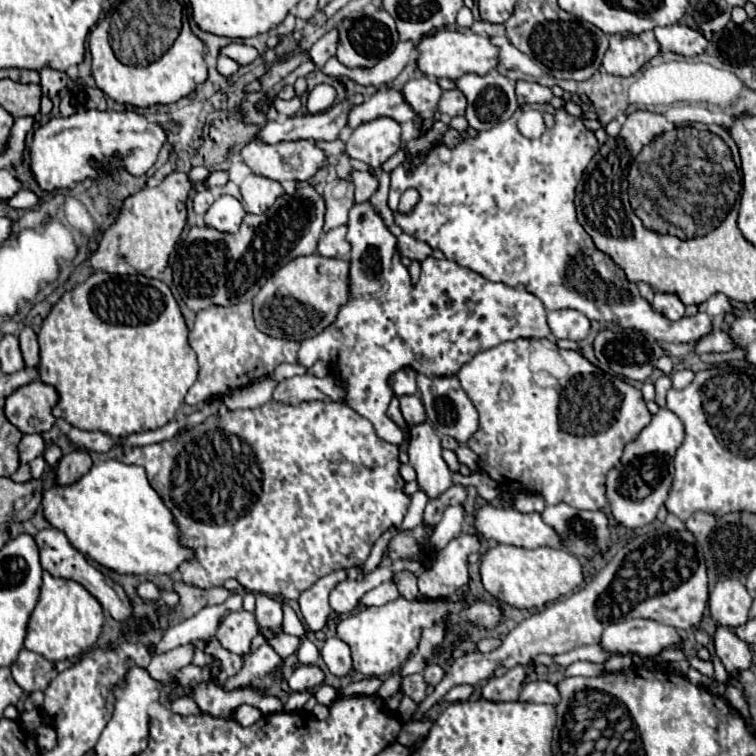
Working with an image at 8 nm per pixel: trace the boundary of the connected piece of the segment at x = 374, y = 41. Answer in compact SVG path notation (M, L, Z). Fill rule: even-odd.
M376 11L376 19L366 13L352 13L340 23L338 31L340 31L340 43L336 57L346 67L374 67L400 41L394 19L386 11Z

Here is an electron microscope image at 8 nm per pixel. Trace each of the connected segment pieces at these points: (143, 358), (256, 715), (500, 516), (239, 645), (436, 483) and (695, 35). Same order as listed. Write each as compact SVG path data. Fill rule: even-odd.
M92 273L84 283L76 285L72 291L64 293L64 297L52 307L50 315L44 319L44 325L38 333L38 341L40 341L40 365L38 365L38 373L40 379L52 387L56 387L60 401L54 407L54 417L66 419L72 427L84 429L84 431L102 431L110 437L126 437L130 433L138 433L138 431L148 431L148 429L158 429L164 427L166 423L170 423L178 409L184 403L186 391L194 385L196 377L198 377L198 361L196 361L196 353L192 351L190 343L188 343L188 327L184 323L184 317L180 313L180 307L170 291L170 287L160 281L160 279L148 279L144 275L110 275L110 273Z
M240 705L236 709L236 719L238 719L238 723L242 727L248 727L248 725L256 723L260 717L262 717L262 713L256 707L252 707L252 705Z
M486 503L476 513L476 531L488 541L516 545L526 549L562 547L558 533L546 525L540 513L520 513L512 507L494 507Z
M236 611L222 619L216 639L226 645L228 651L242 655L244 649L250 649L250 641L256 637L256 619L250 611Z
M428 425L410 427L408 463L416 471L416 483L428 499L440 497L452 485L452 473L442 459L442 445L436 431Z
M668 25L668 27L658 27L654 29L656 41L660 43L662 49L684 55L684 57L694 57L704 53L708 41L704 39L702 33L684 27L684 25Z

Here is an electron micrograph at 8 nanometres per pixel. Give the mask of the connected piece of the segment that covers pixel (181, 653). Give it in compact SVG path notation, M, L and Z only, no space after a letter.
M188 643L188 645L182 645L182 647L176 647L168 653L160 653L160 655L152 655L152 661L150 665L146 667L150 677L168 685L174 681L174 675L180 667L186 667L190 665L190 659L192 659L192 653L194 653L194 643Z

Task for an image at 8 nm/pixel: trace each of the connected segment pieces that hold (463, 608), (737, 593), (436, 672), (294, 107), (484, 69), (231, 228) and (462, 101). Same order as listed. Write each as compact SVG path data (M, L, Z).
M398 597L396 601L390 601L382 607L362 607L354 613L342 617L338 621L338 637L350 645L354 669L364 673L366 677L384 677L394 671L398 671L406 659L416 651L420 641L420 631L424 627L432 627L442 615L448 615L450 623L458 621L472 621L480 627L494 627L500 621L500 609L476 601L472 605L466 603L446 603L446 601L408 601L404 597Z
M724 579L716 583L710 593L712 619L724 627L738 627L748 621L748 609L752 597L746 587L736 579Z
M430 663L424 667L424 679L428 685L438 685L444 677L444 669L438 663Z
M294 97L294 99L290 99L290 101L282 101L282 99L274 99L274 109L280 113L280 115L286 115L286 117L290 117L290 115L296 115L296 111L300 109L300 97Z
M440 29L436 35L424 37L418 45L420 51L420 59L418 59L418 69L426 75L432 77L446 77L456 81L458 77L466 75L466 73L476 73L476 75L486 75L490 69L494 69L500 63L500 49L496 45L490 43L488 37L476 35L472 31L462 33L462 31L446 31Z
M222 195L206 211L204 223L206 223L206 227L222 231L222 233L236 233L240 229L244 215L246 215L244 205L238 199L230 197L230 195Z
M458 89L442 93L442 99L438 103L438 111L442 115L448 115L448 117L464 115L464 109L466 109L466 97Z

